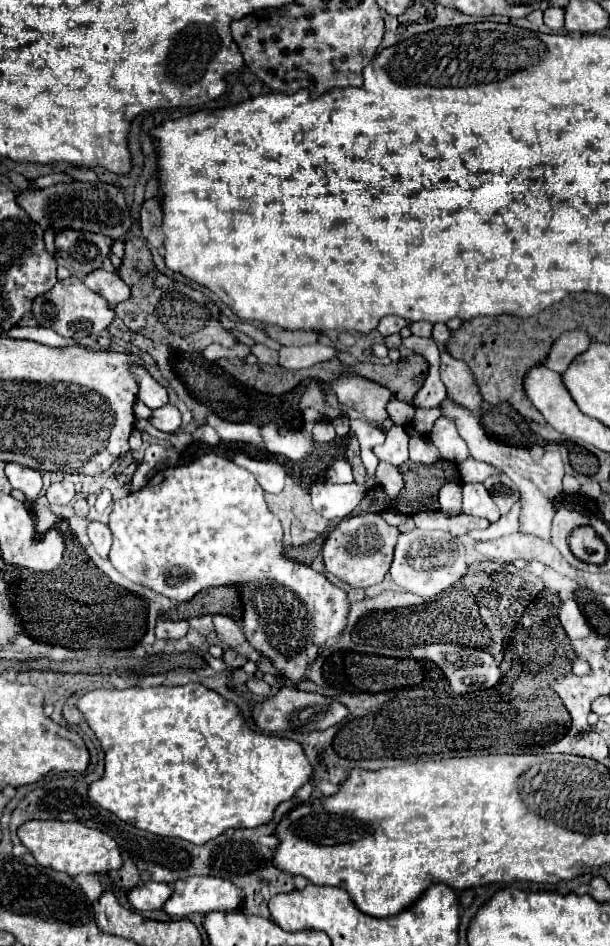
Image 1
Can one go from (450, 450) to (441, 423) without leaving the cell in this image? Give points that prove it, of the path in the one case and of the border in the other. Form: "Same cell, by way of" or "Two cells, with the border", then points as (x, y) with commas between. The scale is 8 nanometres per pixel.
Same cell, by way of (443, 435)

